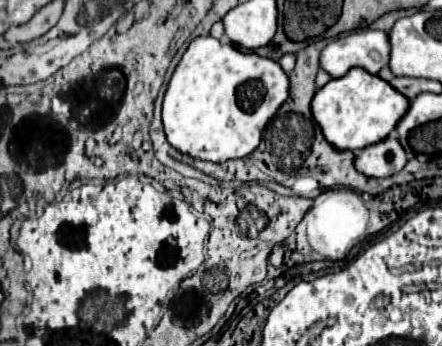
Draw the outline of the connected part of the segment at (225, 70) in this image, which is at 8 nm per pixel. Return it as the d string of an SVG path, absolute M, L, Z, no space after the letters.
M199 36L185 50L165 90L161 112L165 138L191 158L217 164L243 158L259 146L265 124L287 98L289 78L275 60L241 54L229 42Z

